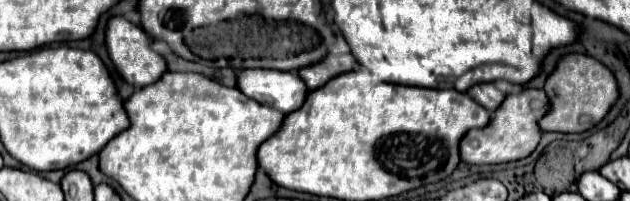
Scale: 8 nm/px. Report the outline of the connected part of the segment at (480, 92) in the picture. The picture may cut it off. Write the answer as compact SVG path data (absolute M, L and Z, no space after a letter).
M477 83L467 91L467 95L475 99L479 105L483 105L487 111L495 111L495 107L499 107L499 103L505 97L505 93L497 91L491 83Z

